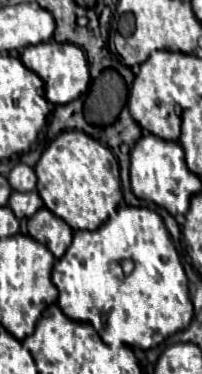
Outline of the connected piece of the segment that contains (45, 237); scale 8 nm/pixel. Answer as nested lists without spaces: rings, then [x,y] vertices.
[[[40,208],[32,218],[28,218],[26,226],[28,226],[28,236],[44,244],[54,254],[54,258],[62,258],[62,254],[72,242],[70,226],[46,208]]]

